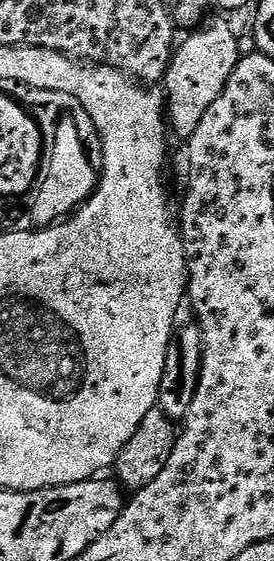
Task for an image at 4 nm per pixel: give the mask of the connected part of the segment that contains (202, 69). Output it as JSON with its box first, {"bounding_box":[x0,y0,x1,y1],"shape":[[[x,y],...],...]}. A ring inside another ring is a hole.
{"bounding_box":[163,18,243,140],"shape":[[[221,18],[214,22],[206,21],[186,38],[189,39],[182,46],[180,43],[174,49],[169,70],[163,79],[163,90],[171,107],[171,126],[181,140],[187,140],[195,128],[199,128],[199,120],[203,120],[203,116],[207,116],[207,108],[219,100],[223,88],[227,88],[227,80],[231,80],[231,72],[235,72],[243,57],[236,32]]]}

